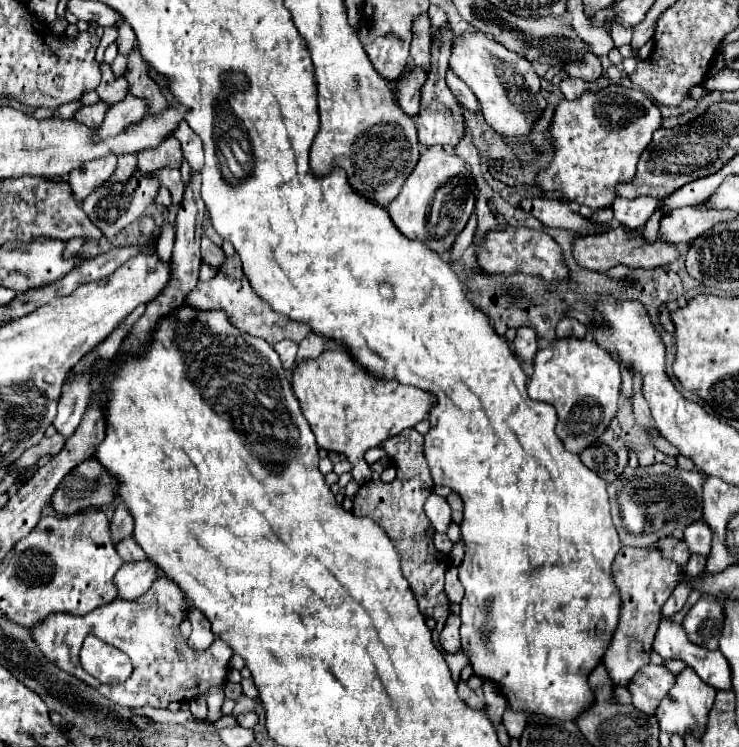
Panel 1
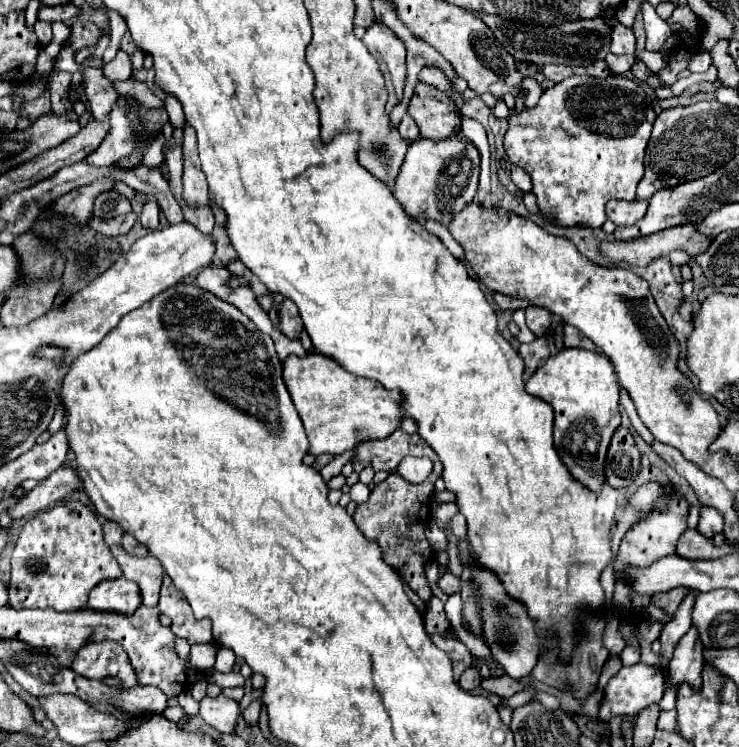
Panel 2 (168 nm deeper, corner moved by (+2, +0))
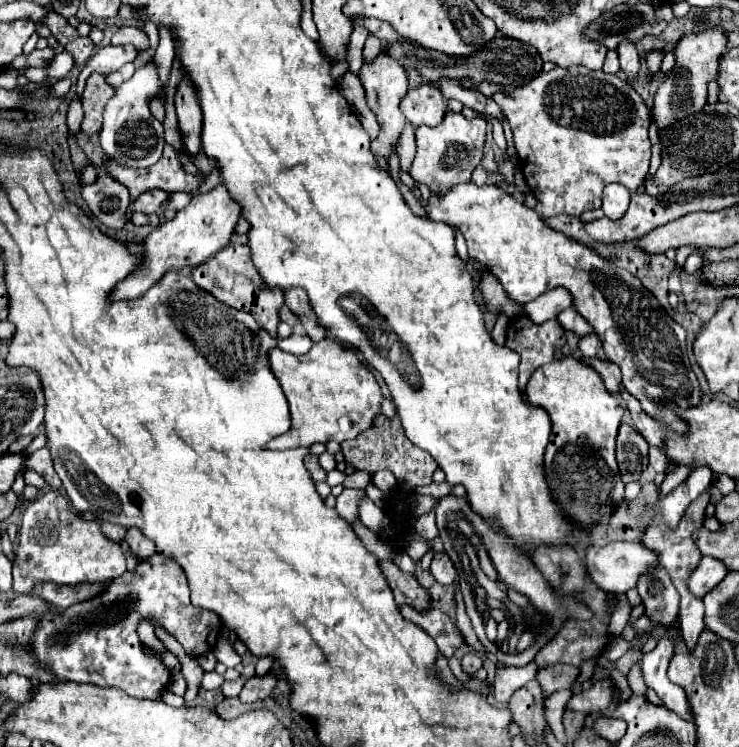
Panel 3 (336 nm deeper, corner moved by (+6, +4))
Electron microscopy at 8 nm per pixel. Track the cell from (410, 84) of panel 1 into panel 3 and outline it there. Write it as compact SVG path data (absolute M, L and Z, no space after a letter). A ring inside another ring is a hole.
M406 123L402 135L400 135L400 143L396 147L396 153L400 157L400 167L402 171L410 171L412 159L414 159L414 151L416 151L416 143L414 143L414 127L410 123Z

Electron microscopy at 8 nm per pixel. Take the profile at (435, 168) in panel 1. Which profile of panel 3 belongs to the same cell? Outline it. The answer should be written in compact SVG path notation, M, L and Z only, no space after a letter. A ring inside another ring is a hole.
M446 111L444 119L436 127L420 125L416 129L416 157L410 169L410 175L430 187L432 191L446 193L450 187L458 183L468 183L472 169L482 161L484 155L484 141L486 141L486 125L484 117L466 119L462 113Z

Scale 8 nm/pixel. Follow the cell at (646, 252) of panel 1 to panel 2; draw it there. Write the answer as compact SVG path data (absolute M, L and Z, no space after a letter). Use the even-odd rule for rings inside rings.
M694 225L670 227L640 239L630 241L602 241L600 253L614 263L626 263L630 267L646 267L658 257L666 257L672 251L686 251L698 255L710 245L712 237L704 237Z

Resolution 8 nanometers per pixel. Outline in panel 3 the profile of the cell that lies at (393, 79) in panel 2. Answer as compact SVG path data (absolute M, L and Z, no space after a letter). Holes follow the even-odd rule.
M382 49L382 53L372 63L364 63L362 65L360 81L362 81L364 89L366 89L368 107L378 117L378 123L380 123L380 135L372 141L372 153L388 161L390 153L396 149L400 131L404 129L404 123L406 123L404 115L398 109L400 101L408 93L408 77L406 77L406 71L404 71L404 67L400 63L396 63L390 55L386 55L386 49Z

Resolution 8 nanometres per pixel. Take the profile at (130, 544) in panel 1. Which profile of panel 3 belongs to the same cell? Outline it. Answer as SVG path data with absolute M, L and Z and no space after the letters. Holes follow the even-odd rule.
M130 527L130 529L128 529L128 533L126 533L126 543L130 545L132 553L138 555L140 559L146 559L146 557L150 557L150 555L156 553L154 543L152 543L150 539L146 539L136 527Z

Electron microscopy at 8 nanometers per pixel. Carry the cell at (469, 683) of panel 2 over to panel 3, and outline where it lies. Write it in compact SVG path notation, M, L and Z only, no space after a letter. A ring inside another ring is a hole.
M468 653L468 655L462 657L462 667L464 667L464 671L468 675L472 675L472 673L476 673L482 667L482 659L478 655L474 655L474 653Z

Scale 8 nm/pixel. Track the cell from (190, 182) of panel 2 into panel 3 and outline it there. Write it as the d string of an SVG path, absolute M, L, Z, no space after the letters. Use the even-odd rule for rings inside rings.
M182 79L174 101L184 145L190 155L196 155L200 151L200 131L202 131L202 115L200 103L196 103L196 87L192 87L188 79Z

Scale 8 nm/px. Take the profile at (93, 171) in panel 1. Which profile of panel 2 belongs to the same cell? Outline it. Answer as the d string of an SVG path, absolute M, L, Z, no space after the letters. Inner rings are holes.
M122 95L118 105L110 113L110 121L110 133L104 137L100 147L86 157L86 163L92 167L110 167L134 149L134 131L130 127L130 119L126 117L126 105Z

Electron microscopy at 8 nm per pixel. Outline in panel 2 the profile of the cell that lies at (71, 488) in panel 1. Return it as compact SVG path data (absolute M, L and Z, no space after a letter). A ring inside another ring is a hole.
M62 465L48 479L40 481L26 497L8 509L12 519L22 519L28 515L36 515L54 503L70 499L76 491L80 491L80 479L76 479L76 471L68 465Z

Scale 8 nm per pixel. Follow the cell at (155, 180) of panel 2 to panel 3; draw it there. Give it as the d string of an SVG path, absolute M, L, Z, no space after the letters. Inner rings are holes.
M174 193L174 195L170 197L170 201L168 201L168 207L166 207L166 211L164 211L164 217L166 217L166 219L172 219L172 217L176 215L176 211L180 211L190 199L192 199L190 193Z

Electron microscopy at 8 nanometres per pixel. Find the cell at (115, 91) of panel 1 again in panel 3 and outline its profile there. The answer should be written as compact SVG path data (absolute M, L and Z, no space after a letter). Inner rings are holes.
M92 73L86 81L86 89L82 93L82 109L84 109L84 121L80 129L88 135L96 135L102 127L102 113L106 101L116 93L112 85L106 83L106 75Z

